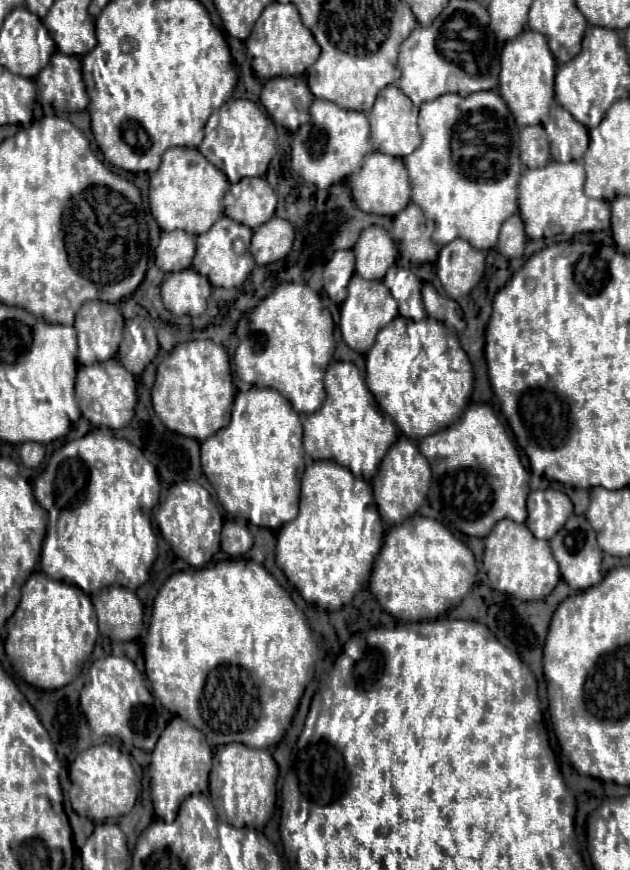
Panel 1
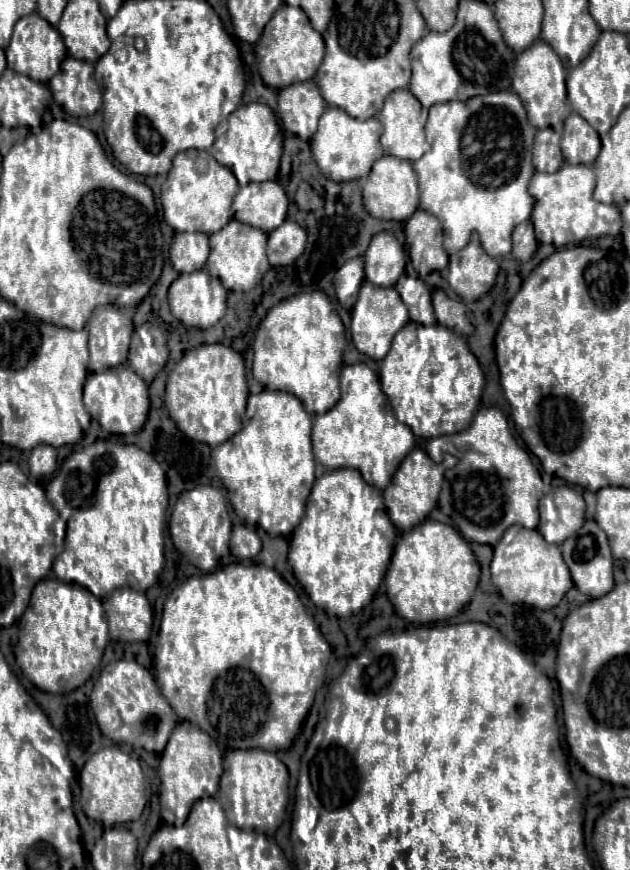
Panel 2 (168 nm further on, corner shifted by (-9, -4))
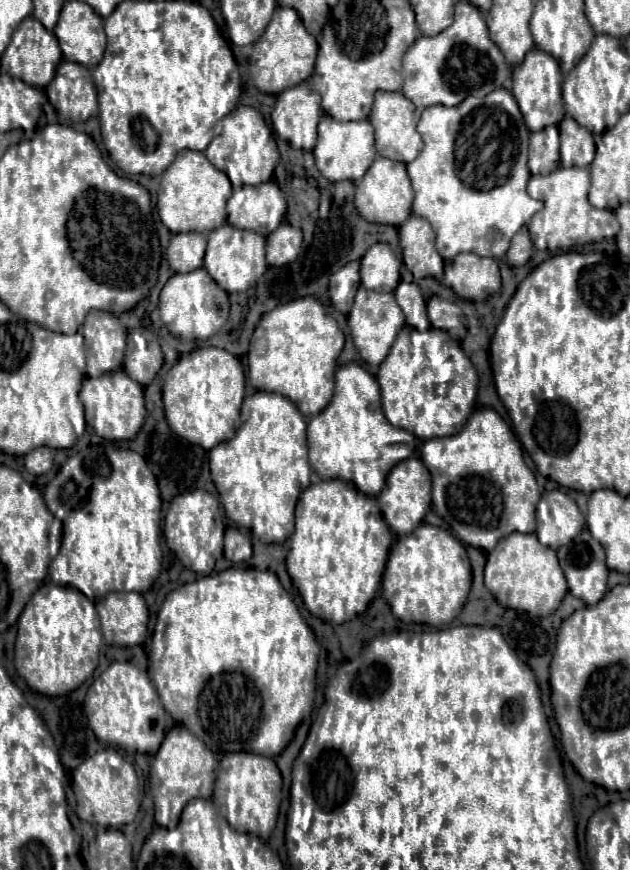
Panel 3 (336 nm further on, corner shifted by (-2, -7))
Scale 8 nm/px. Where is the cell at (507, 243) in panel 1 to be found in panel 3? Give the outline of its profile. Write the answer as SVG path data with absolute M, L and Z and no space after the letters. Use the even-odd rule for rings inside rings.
M521 227L515 233L515 237L511 241L511 247L507 251L509 265L515 265L515 267L525 265L529 261L529 257L531 257L531 251L533 251L533 243L529 239L529 231L527 231L527 227Z

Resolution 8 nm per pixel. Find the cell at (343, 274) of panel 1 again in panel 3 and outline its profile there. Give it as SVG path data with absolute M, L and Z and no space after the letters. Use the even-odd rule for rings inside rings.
M351 261L341 267L329 279L329 297L333 307L343 315L349 313L353 305L353 297L359 289L359 261Z

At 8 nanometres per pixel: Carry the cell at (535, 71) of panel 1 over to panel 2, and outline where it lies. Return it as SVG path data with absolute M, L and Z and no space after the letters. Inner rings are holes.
M536 40L528 50L524 50L524 54L516 56L512 88L524 102L524 108L528 110L528 120L534 128L556 128L558 132L562 130L564 118L572 112L566 98L566 70L562 66L562 60L544 40Z

